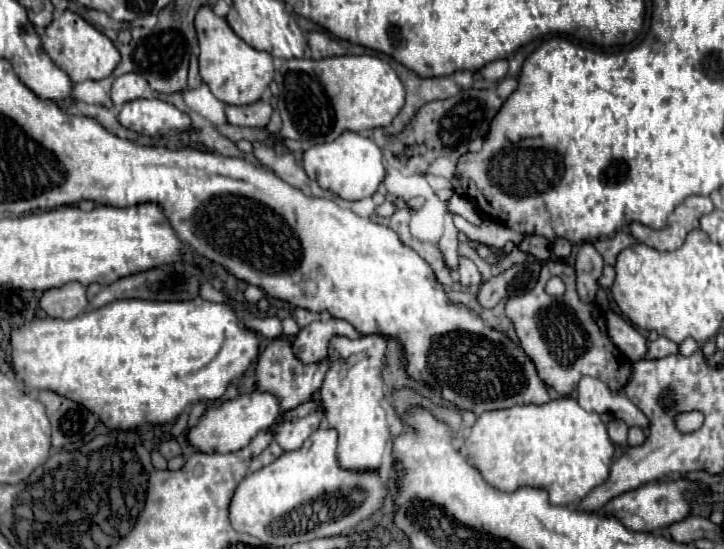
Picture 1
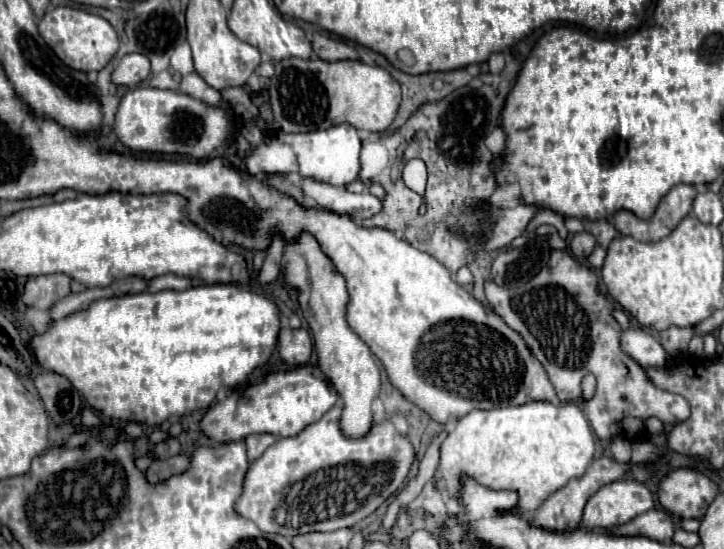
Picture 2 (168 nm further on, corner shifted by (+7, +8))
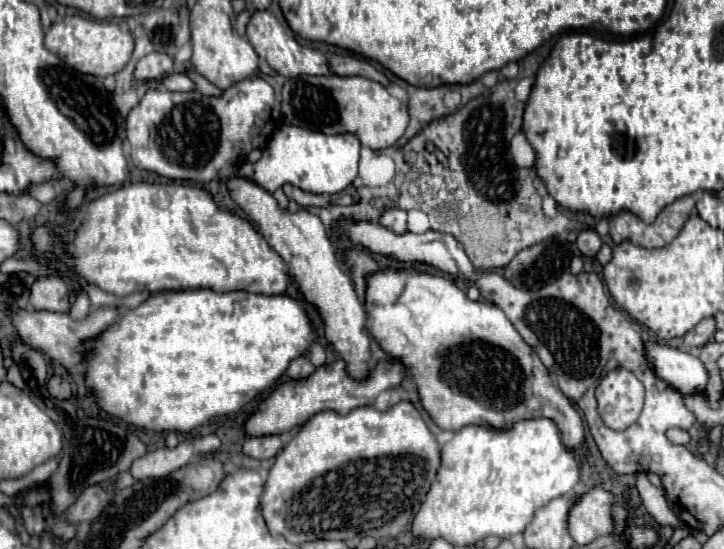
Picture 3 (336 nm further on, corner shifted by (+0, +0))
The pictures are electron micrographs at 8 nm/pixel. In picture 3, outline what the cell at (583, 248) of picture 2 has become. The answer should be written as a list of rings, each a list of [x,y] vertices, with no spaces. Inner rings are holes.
[[[582,230],[582,232],[578,234],[576,244],[578,244],[578,250],[580,250],[584,256],[594,258],[594,256],[598,254],[600,246],[602,246],[602,240],[600,240],[600,236],[598,236],[594,230]]]

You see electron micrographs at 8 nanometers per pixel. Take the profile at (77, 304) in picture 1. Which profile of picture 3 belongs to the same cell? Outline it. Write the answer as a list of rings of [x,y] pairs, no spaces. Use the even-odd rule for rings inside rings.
[[[60,276],[38,278],[32,284],[30,304],[36,310],[48,312],[68,312],[70,310],[70,290]]]

